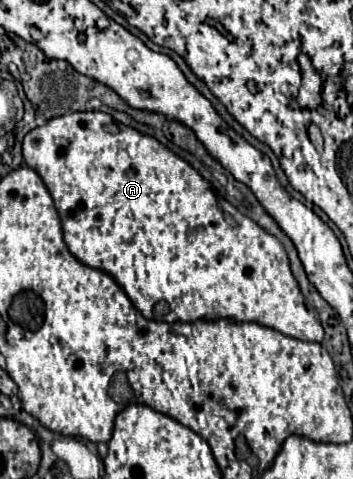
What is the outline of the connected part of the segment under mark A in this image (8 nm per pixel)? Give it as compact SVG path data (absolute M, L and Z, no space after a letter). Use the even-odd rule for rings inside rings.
M77 111L77 113L55 117L43 127L35 127L23 139L25 163L31 169L35 169L41 175L43 181L47 179L47 189L49 189L53 201L55 201L55 209L59 213L59 219L61 219L61 225L63 225L63 237L65 237L65 243L67 243L69 251L83 265L109 273L119 283L119 287L127 293L131 303L143 313L145 319L165 321L165 323L175 323L175 321L193 323L193 321L199 321L199 319L207 319L207 321L215 321L215 319L249 321L249 323L259 323L259 325L271 327L271 329L275 329L275 331L279 331L279 333L283 333L287 337L293 337L293 339L321 343L323 341L323 327L321 327L321 323L317 319L315 309L301 295L299 285L297 285L297 281L295 281L295 277L293 277L293 273L289 269L287 253L285 253L283 245L279 243L279 239L265 233L253 219L239 213L227 201L225 201L225 211L223 211L219 207L219 199L217 199L217 193L213 191L213 187L189 163L185 163L183 159L173 155L165 145L161 145L153 137L145 137L145 135L141 135L141 133L137 133L137 131L125 127L125 125L111 123L109 119L111 117L107 113Z

